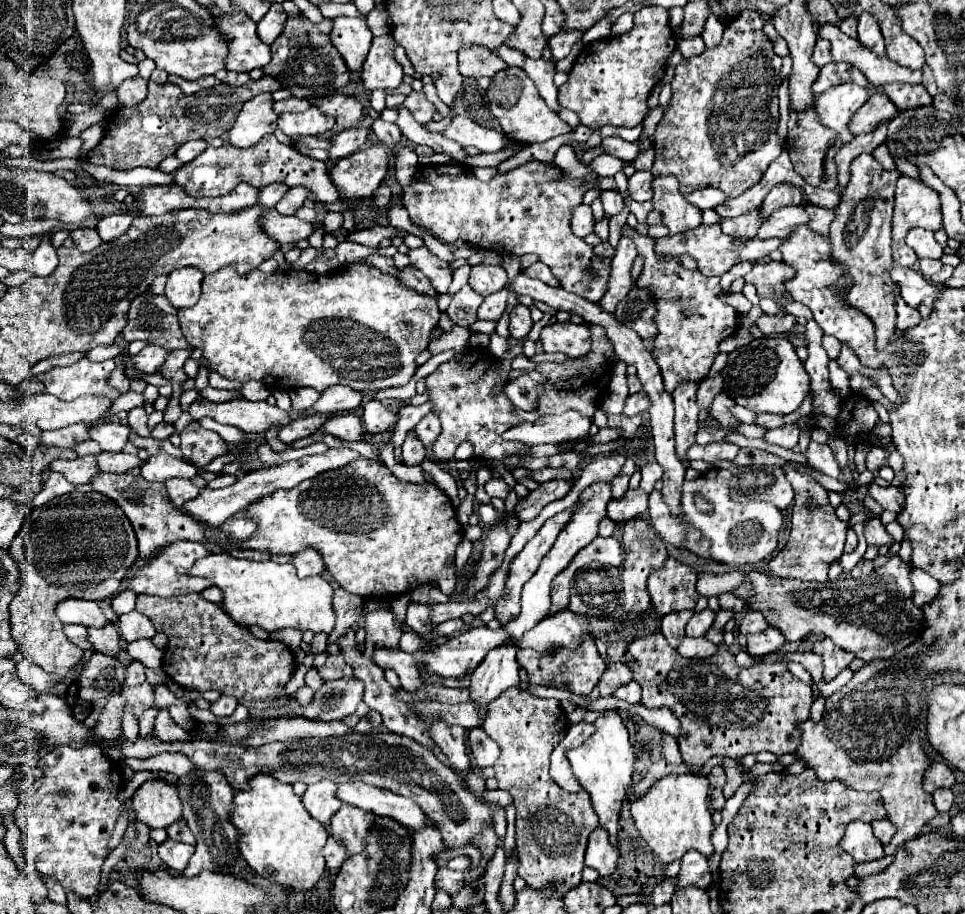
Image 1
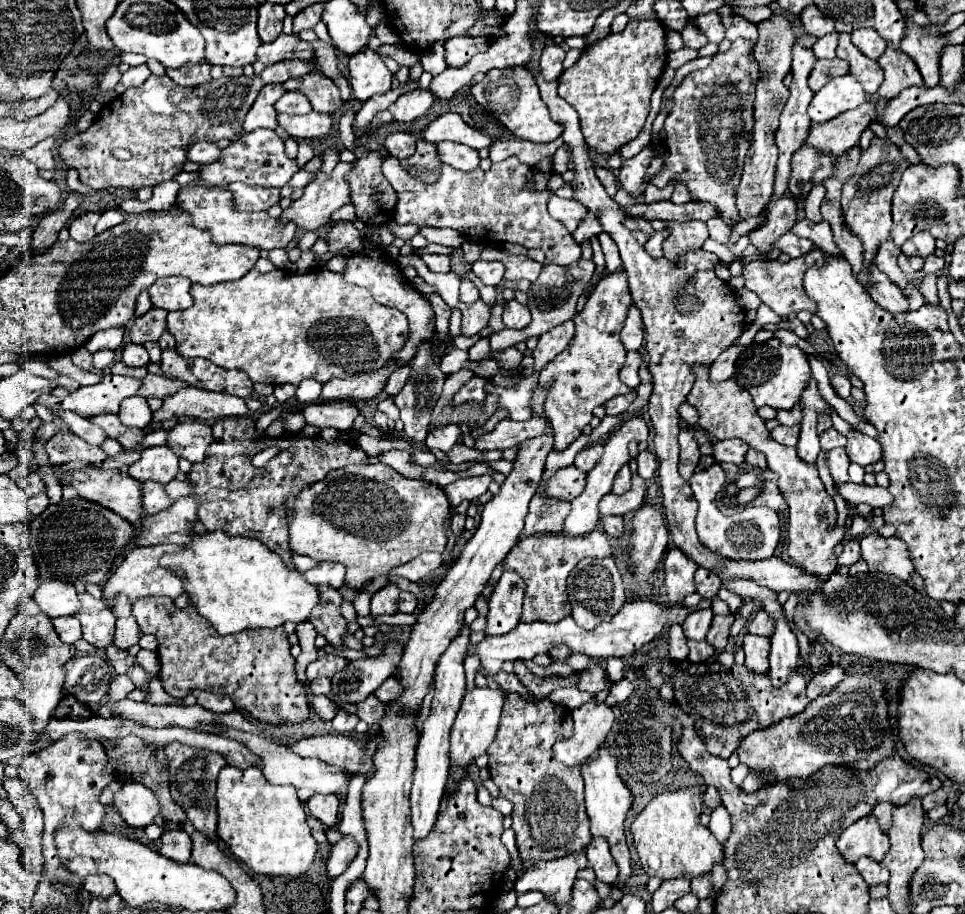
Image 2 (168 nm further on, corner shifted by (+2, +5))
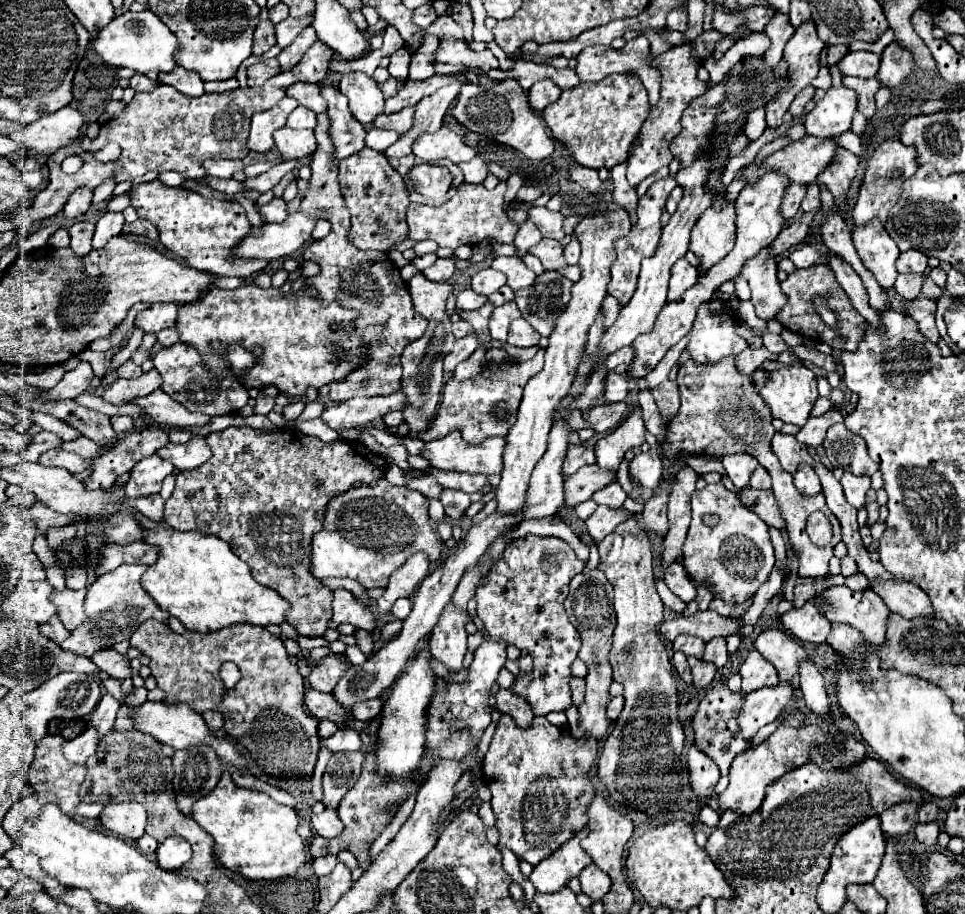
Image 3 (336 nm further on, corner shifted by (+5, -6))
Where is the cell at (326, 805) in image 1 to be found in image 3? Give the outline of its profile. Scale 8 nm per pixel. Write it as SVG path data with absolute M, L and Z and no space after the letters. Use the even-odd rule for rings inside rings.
M325 809L311 817L311 825L319 837L335 837L343 831L343 823L337 817L335 809Z

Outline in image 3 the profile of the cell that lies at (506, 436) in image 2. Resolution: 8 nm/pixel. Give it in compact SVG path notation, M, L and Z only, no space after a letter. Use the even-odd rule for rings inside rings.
M452 431L441 441L431 441L421 453L431 461L431 467L443 471L467 471L467 473L501 473L501 457L505 449L505 437L489 437L479 445L463 441L459 431Z

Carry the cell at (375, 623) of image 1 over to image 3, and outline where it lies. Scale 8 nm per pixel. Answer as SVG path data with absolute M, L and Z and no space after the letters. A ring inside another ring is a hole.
M425 553L411 555L401 565L401 569L397 569L389 577L389 585L387 585L385 593L383 593L383 597L377 599L377 609L381 613L389 613L397 599L413 595L413 591L417 589L421 579L425 579L427 573L429 573L429 559L427 559L427 555Z

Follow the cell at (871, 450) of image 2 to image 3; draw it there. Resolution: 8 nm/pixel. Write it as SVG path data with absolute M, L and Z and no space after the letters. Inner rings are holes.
M843 423L829 427L823 449L833 467L847 469L853 475L873 475L879 469L879 465L869 459L865 441L859 435L851 433Z

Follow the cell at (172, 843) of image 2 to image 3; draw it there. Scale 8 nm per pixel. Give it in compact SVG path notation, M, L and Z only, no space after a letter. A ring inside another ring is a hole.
M167 837L157 847L157 863L165 871L177 871L191 859L191 847L181 837Z

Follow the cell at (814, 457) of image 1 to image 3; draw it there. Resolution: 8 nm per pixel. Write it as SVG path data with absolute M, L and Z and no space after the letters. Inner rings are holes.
M845 471L843 477L841 477L841 487L843 489L845 489L845 483L847 483L847 495L845 497L847 497L849 505L853 505L857 509L861 505L865 505L865 493L867 493L867 489L871 485L869 477L857 477L857 475Z

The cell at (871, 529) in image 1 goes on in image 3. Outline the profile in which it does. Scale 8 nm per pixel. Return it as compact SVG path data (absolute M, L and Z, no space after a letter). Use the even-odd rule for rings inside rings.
M881 579L881 583L873 583L873 591L885 601L885 605L903 615L905 619L913 619L919 615L933 615L929 597L921 587L913 583L901 583L901 579Z

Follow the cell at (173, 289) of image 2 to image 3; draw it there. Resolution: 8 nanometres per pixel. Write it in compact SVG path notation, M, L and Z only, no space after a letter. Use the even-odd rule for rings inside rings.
M155 303L143 309L135 325L139 325L145 333L159 333L165 327L175 327L177 323L177 303Z

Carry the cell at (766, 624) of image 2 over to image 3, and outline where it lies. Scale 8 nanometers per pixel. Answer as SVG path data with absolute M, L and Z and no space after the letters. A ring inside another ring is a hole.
M765 629L755 639L753 647L777 669L783 683L793 683L793 687L799 687L797 663L807 657L799 641L793 641L793 637L783 629Z

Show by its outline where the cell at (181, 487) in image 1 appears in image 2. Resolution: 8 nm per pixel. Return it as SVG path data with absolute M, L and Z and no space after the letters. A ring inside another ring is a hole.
M144 482L142 484L142 512L144 514L156 514L160 510L166 510L172 502L164 492L164 484L152 484Z

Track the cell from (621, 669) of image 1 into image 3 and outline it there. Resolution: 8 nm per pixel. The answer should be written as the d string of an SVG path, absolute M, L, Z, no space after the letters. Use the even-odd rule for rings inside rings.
M573 677L573 679L571 679L571 697L573 697L573 705L581 705L581 703L583 703L583 695L585 695L585 679Z

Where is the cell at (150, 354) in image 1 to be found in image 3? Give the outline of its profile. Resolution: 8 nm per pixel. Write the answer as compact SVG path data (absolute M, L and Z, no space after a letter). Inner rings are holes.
M129 359L129 361L125 361L125 363L117 369L117 375L123 377L123 379L135 379L135 377L141 377L143 371L141 371L139 365L135 365L135 363Z

